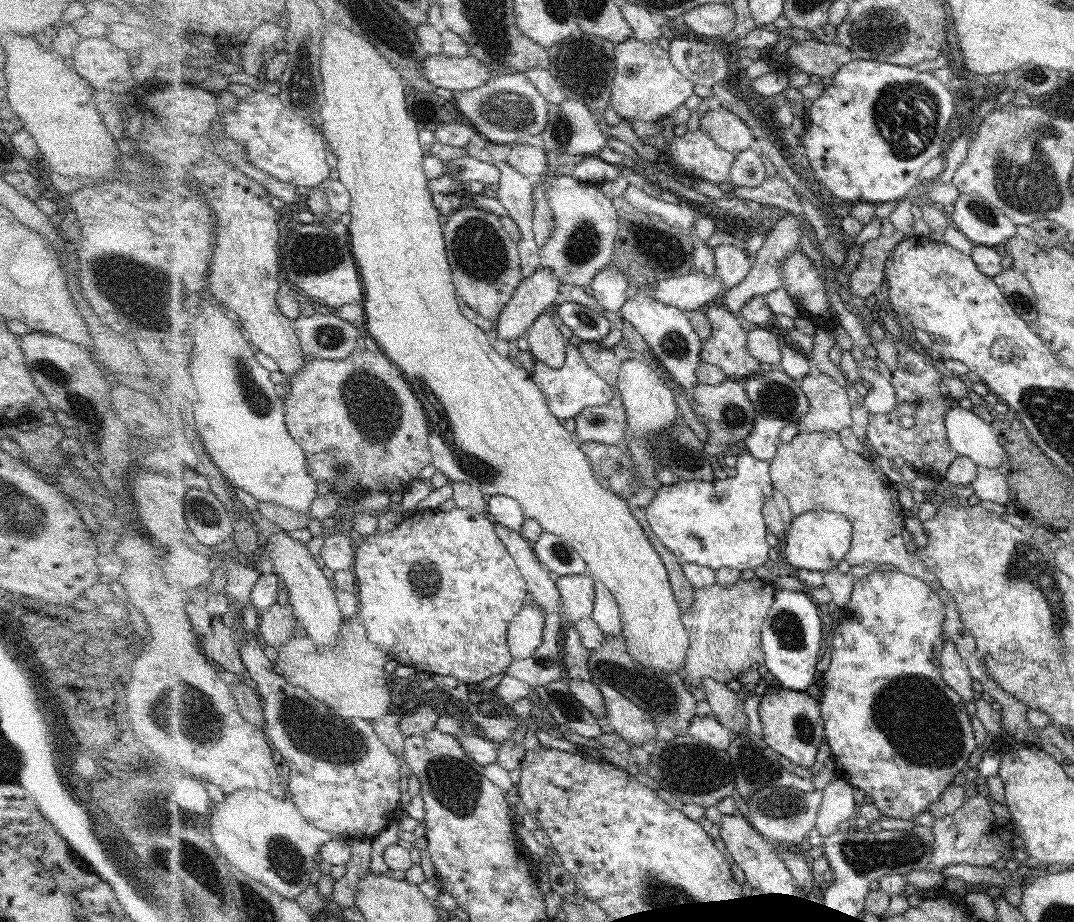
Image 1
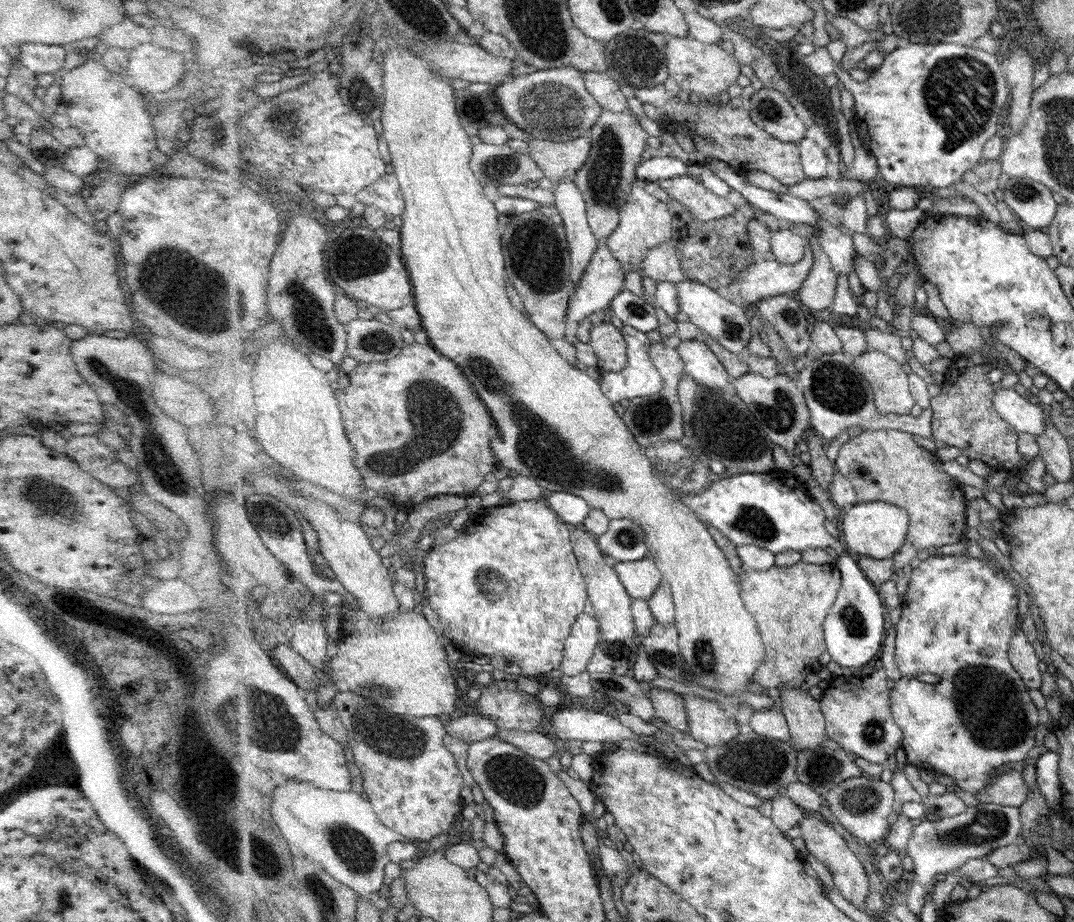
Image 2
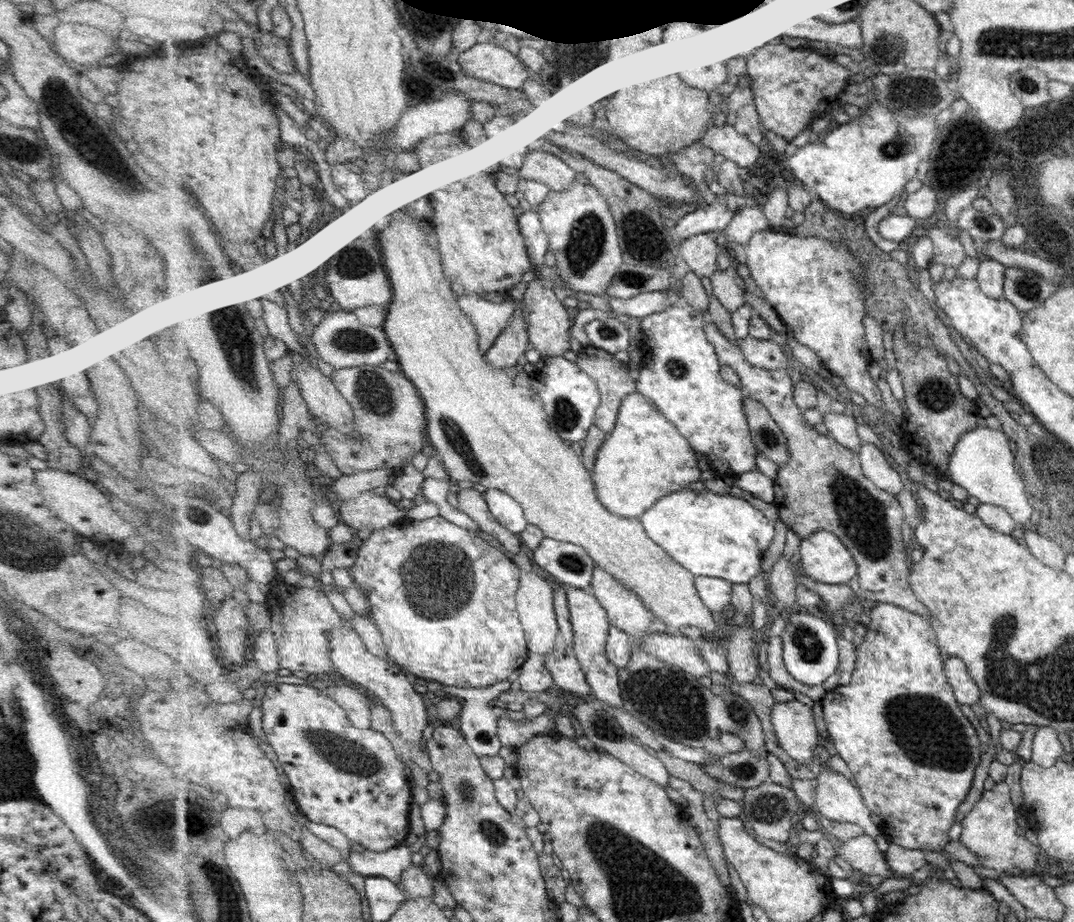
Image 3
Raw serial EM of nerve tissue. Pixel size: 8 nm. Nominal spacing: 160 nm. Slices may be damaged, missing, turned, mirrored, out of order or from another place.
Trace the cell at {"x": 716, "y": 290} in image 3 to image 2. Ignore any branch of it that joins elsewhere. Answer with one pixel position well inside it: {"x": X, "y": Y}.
{"x": 789, "y": 248}

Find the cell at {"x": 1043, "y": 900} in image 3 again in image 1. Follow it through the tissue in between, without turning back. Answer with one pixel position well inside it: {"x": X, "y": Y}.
{"x": 973, "y": 874}

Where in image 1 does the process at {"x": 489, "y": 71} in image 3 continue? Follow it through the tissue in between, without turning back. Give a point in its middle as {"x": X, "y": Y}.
{"x": 457, "y": 75}

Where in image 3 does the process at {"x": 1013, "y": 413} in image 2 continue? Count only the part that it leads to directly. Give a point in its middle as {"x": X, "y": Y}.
{"x": 983, "y": 463}

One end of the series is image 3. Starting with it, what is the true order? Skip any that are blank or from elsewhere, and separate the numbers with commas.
3, 1, 2

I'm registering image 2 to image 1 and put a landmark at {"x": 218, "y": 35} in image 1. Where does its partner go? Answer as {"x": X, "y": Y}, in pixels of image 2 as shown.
{"x": 270, "y": 37}

